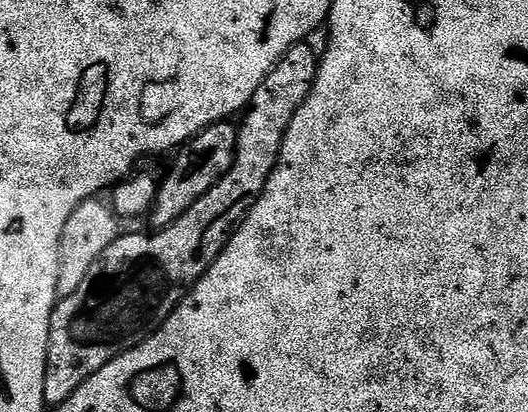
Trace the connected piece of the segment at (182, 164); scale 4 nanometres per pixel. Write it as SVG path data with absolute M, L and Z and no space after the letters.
M232 121L216 122L203 132L199 132L192 140L176 151L177 159L173 162L169 174L160 181L156 200L147 216L151 220L152 229L169 227L186 214L187 210L210 191L231 168L237 151L238 127Z

